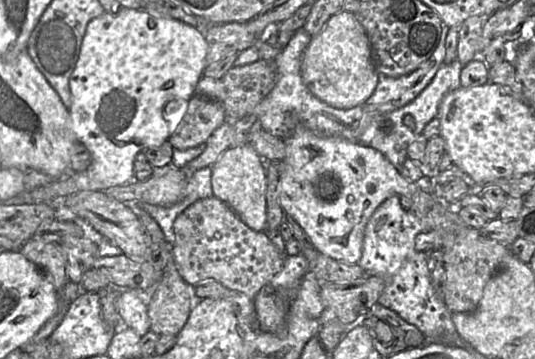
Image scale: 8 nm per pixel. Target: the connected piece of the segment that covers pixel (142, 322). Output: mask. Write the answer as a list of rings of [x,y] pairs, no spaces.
[[[128,289],[121,293],[116,301],[116,309],[121,322],[133,329],[139,336],[150,330],[147,296],[136,289]]]

